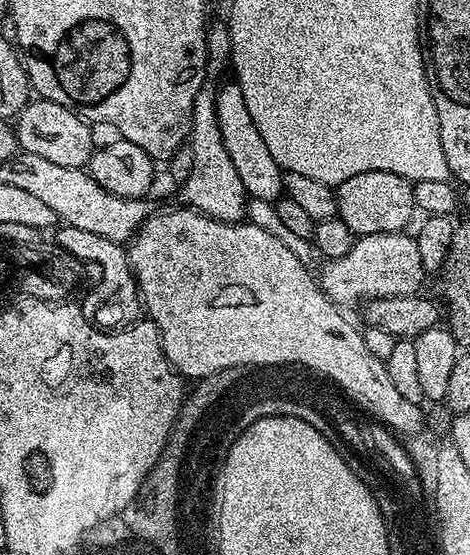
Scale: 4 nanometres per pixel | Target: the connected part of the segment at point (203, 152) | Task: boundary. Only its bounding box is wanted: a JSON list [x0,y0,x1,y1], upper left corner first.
[181,88,248,222]

